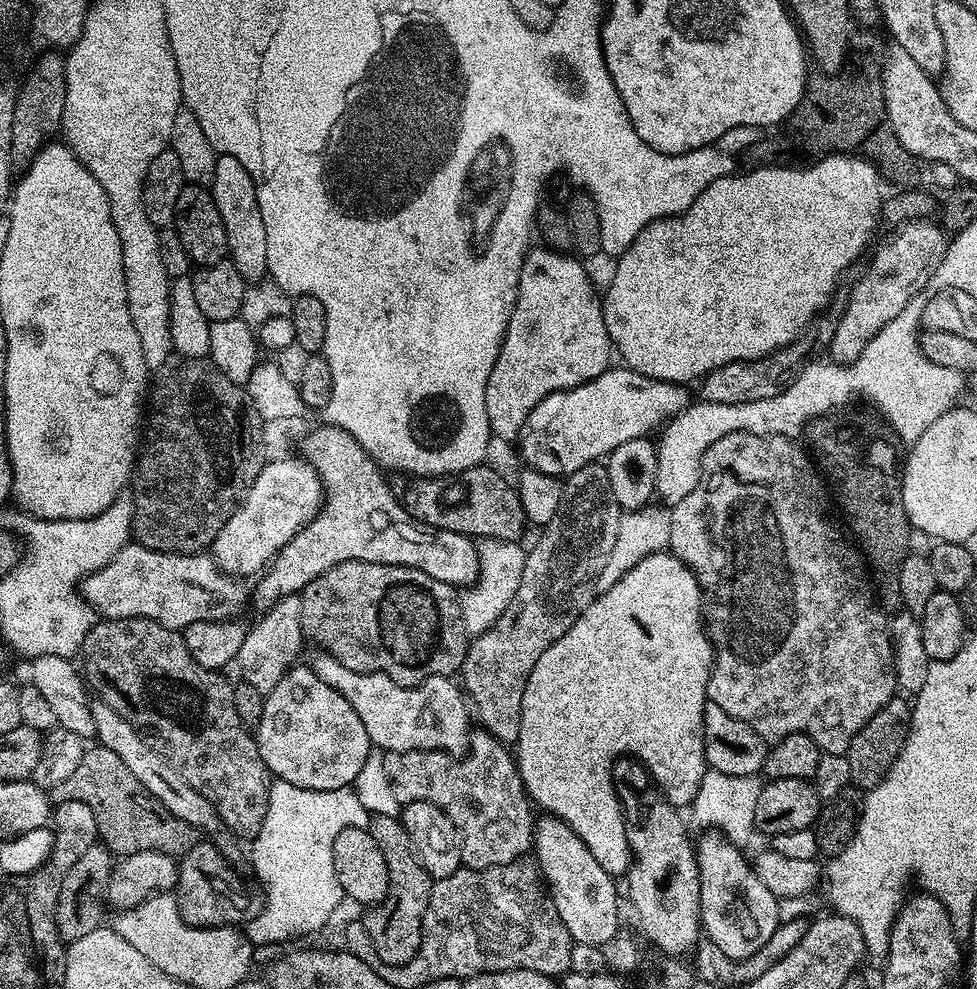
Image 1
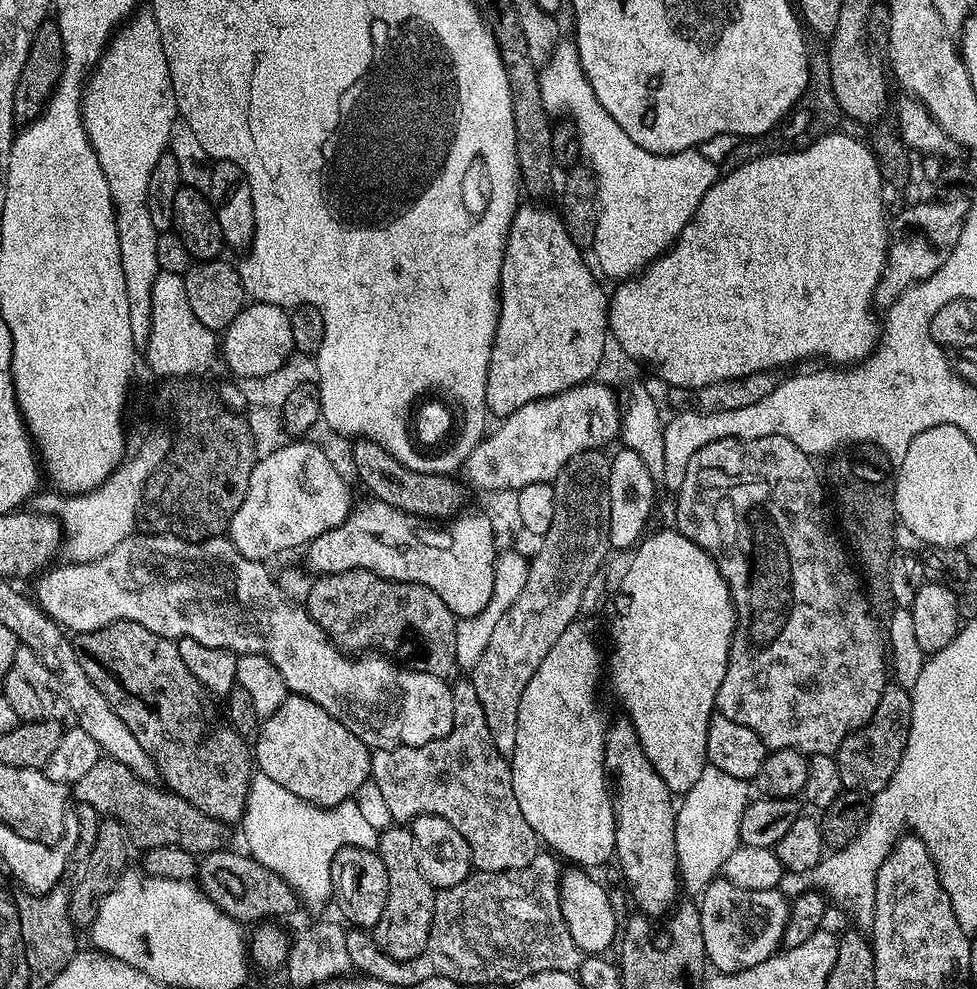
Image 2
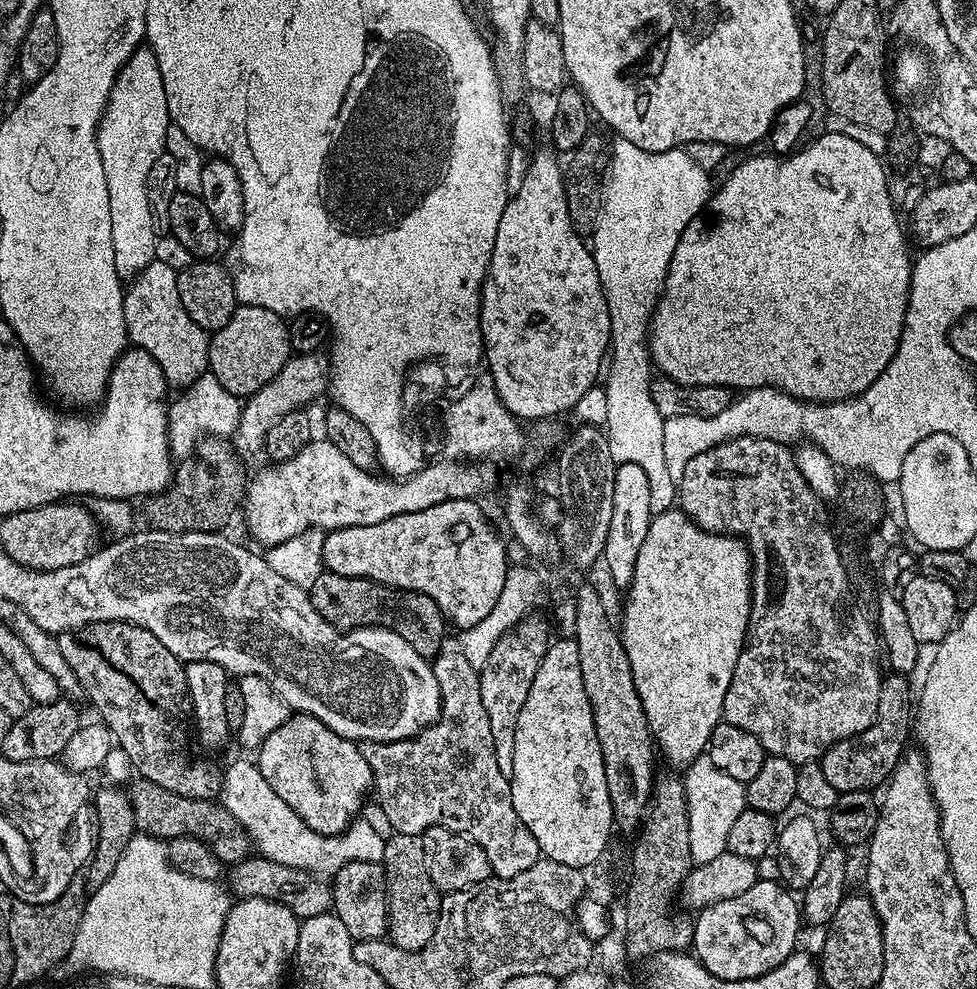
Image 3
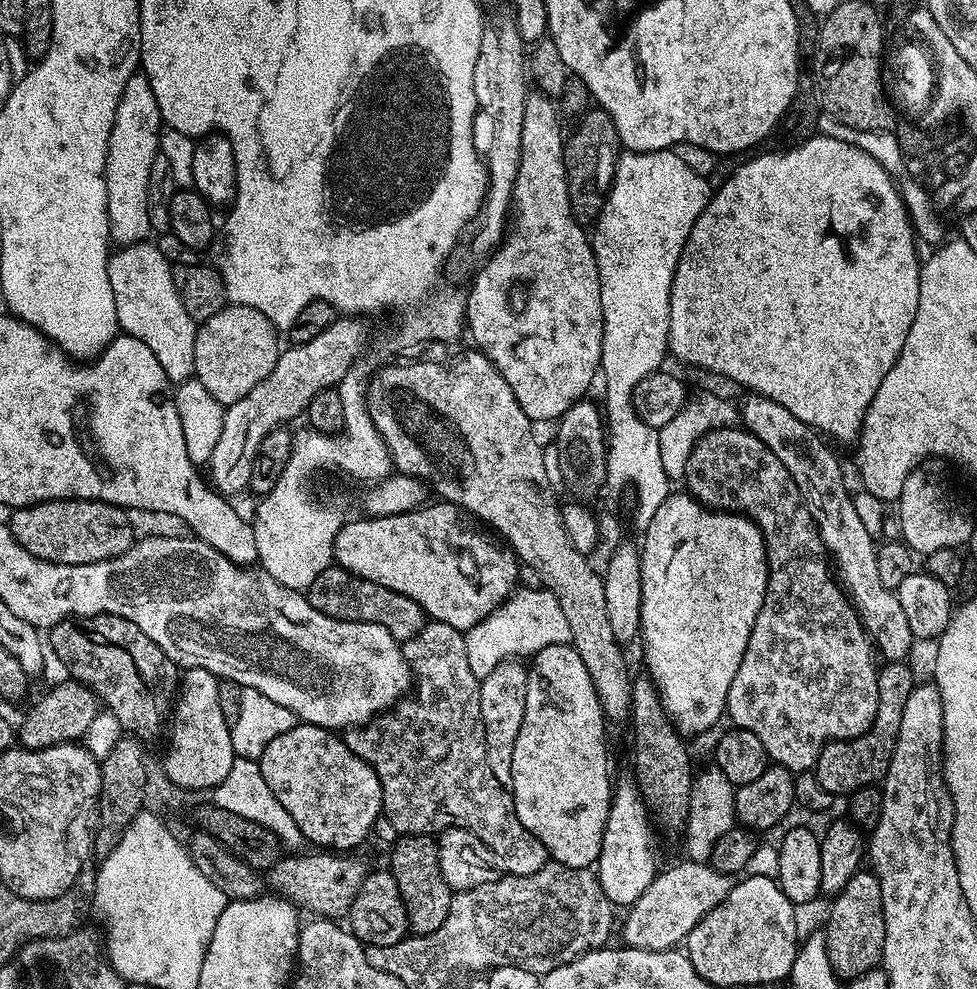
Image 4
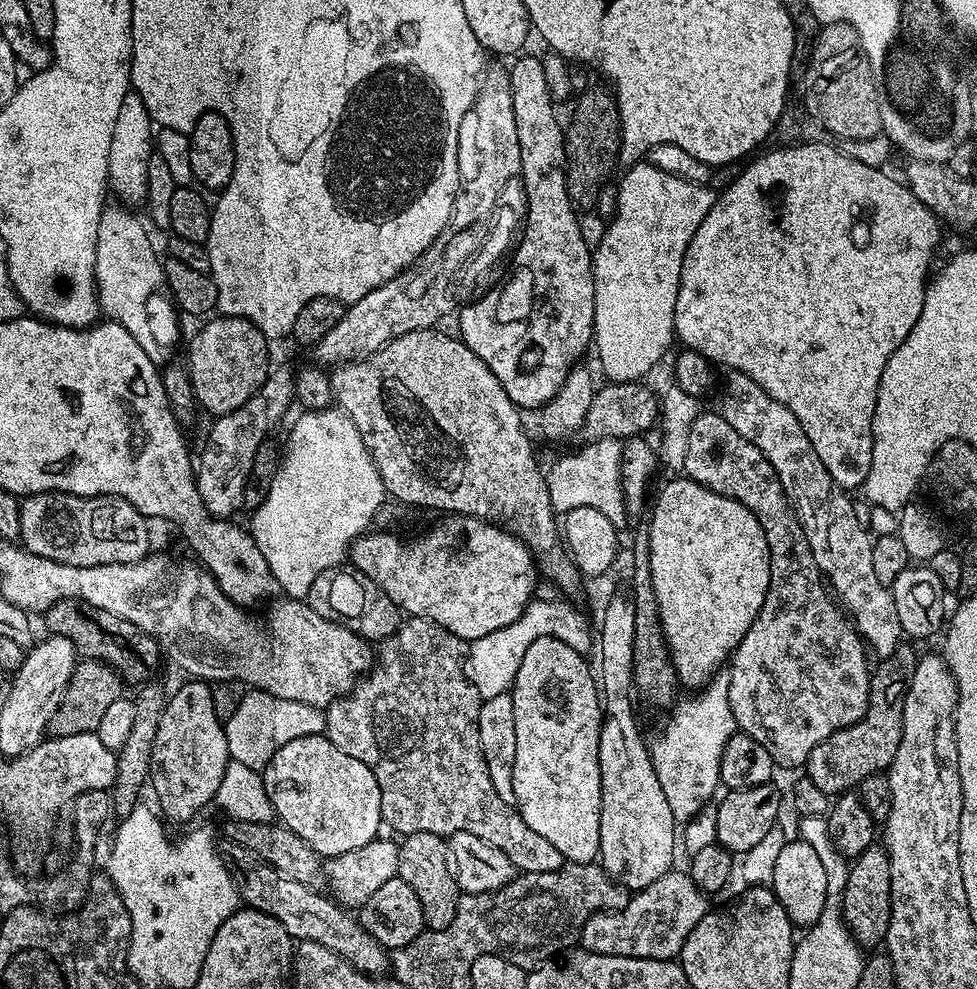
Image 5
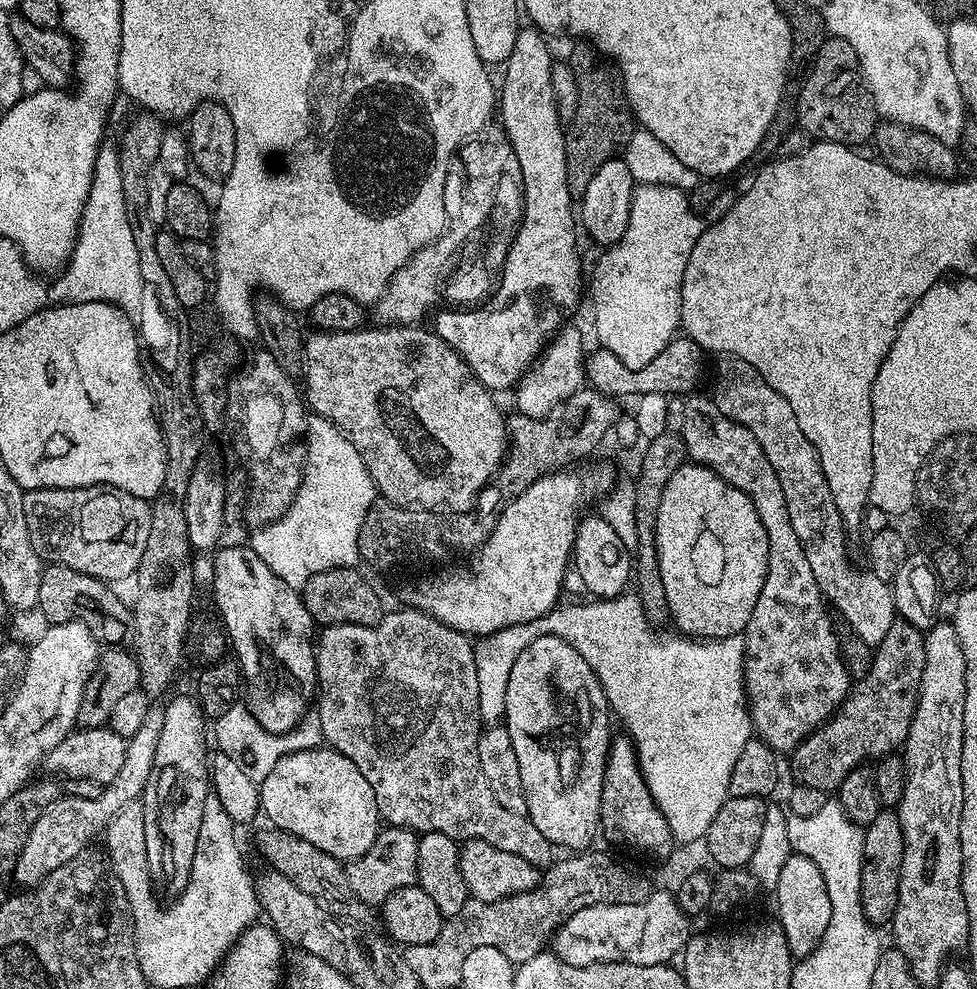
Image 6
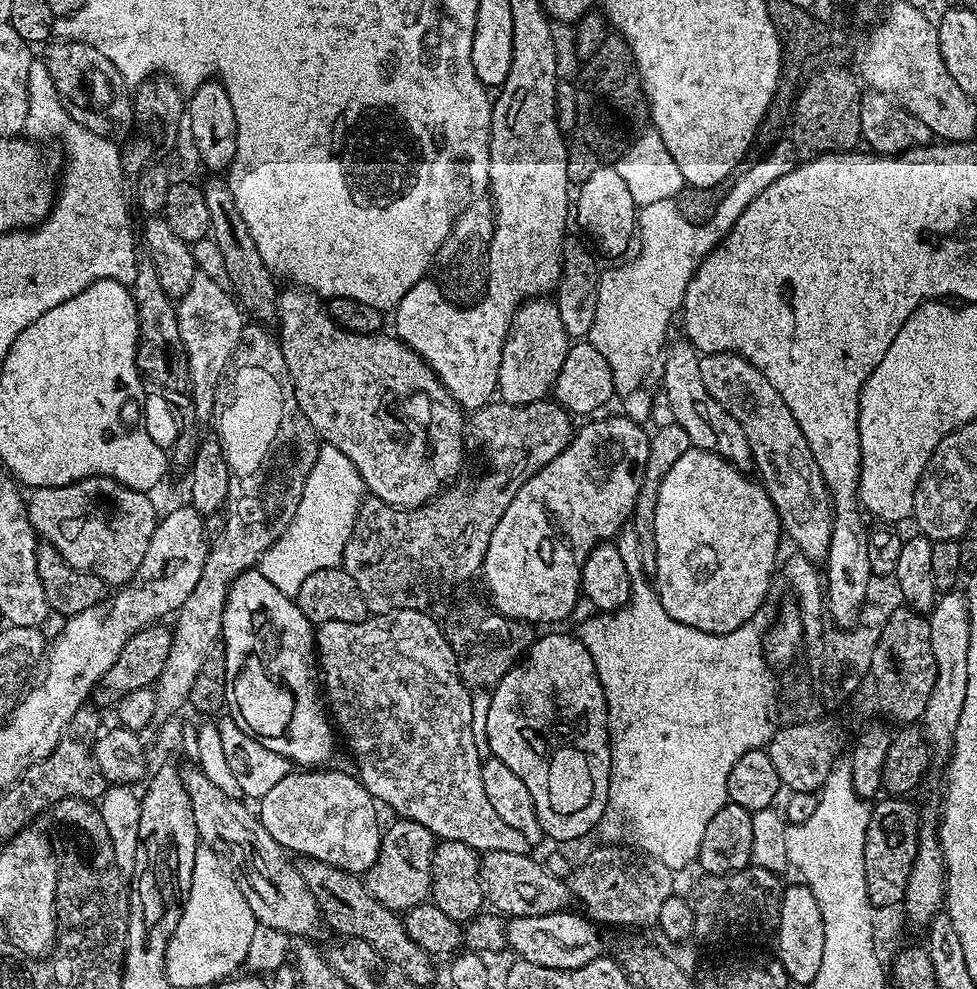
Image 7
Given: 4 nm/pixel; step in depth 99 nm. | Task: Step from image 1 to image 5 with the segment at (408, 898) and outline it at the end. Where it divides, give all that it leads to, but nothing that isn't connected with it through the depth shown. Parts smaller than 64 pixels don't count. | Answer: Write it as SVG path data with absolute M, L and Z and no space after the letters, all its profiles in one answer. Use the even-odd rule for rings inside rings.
M415 832L404 836L399 841L399 846L396 875L402 878L402 882L408 883L414 889L414 894L418 894L418 902L422 902L425 929L438 931L450 926L455 911L458 910L458 902L462 893L460 887L454 882L448 865L448 846L445 837L429 832Z

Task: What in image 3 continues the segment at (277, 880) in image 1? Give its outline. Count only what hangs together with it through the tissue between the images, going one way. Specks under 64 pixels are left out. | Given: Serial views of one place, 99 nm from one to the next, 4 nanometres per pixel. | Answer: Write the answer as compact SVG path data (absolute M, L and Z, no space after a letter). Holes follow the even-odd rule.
M236 760L228 769L223 769L222 802L226 810L242 822L255 851L267 860L282 862L282 866L313 874L334 874L350 862L381 863L384 855L385 839L361 818L353 820L344 832L336 836L323 836L310 830L310 826L306 826L306 822L302 822L302 818L298 818L298 814L294 814L294 810L290 810L278 794L274 794L270 782L262 778L259 767L253 761L251 764L248 760Z

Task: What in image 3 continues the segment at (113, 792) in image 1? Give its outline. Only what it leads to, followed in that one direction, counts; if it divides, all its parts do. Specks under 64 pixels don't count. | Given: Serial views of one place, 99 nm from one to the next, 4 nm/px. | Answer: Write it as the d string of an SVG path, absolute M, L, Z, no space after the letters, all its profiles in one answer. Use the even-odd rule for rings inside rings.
M136 778L133 781L132 788L130 787L132 809L136 827L143 835L155 836L165 842L179 836L198 838L211 848L224 866L248 859L254 848L252 839L242 822L238 822L238 818L234 818L234 814L226 810L223 802L186 798L182 794L174 794L174 790L162 790L162 786L154 786L154 782L149 780Z

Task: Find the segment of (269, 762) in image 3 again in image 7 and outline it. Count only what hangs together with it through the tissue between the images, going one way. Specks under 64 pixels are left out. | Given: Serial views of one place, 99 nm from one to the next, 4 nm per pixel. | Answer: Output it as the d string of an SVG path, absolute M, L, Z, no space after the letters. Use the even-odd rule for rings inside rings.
M292 770L288 776L275 783L273 787L258 800L260 824L270 830L270 838L278 842L289 853L297 857L326 862L338 866L338 870L363 874L374 866L380 849L382 823L376 817L377 801L367 792L363 784L351 771L324 772L328 770Z

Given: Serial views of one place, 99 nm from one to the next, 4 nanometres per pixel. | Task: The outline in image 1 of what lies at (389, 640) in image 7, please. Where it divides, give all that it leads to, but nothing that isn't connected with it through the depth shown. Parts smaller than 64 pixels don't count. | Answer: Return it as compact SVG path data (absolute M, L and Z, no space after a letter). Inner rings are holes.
M476 730L470 736L470 751L459 758L447 752L384 752L386 775L401 806L425 800L443 810L446 818L454 822L465 857L520 858L534 844L534 815L513 753L504 748L490 733Z

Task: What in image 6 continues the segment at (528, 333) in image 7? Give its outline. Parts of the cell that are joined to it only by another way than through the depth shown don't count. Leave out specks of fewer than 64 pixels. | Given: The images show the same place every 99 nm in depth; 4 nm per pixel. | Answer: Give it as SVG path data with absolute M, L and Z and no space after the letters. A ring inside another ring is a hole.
M561 327L552 339L544 345L535 364L520 377L520 383L514 389L516 395L515 411L521 416L529 416L535 420L548 416L574 393L585 387L584 336L576 328Z

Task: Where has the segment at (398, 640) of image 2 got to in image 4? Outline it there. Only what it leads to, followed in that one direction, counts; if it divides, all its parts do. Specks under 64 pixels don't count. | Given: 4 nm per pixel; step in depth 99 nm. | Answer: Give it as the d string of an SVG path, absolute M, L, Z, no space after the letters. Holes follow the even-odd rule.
M333 566L322 570L318 578L306 589L308 601L322 614L326 614L335 620L357 620L358 622L370 622L378 626L386 626L390 634L398 641L405 641L419 636L425 626L426 617L422 606L414 602L414 598L406 598L404 594L398 594L394 590L386 590L386 586L378 586L369 580L363 580L353 572Z

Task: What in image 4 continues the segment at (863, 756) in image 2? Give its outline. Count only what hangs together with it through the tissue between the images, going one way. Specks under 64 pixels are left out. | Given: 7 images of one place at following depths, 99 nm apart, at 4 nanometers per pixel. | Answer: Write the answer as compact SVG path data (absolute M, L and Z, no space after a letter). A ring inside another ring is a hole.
M888 662L877 671L878 710L870 730L852 740L832 740L820 752L814 769L822 790L832 793L833 797L844 798L859 788L876 786L881 783L890 766L894 746L898 742L898 726L902 726L902 710L906 707L906 698L914 686L912 672L904 662Z

